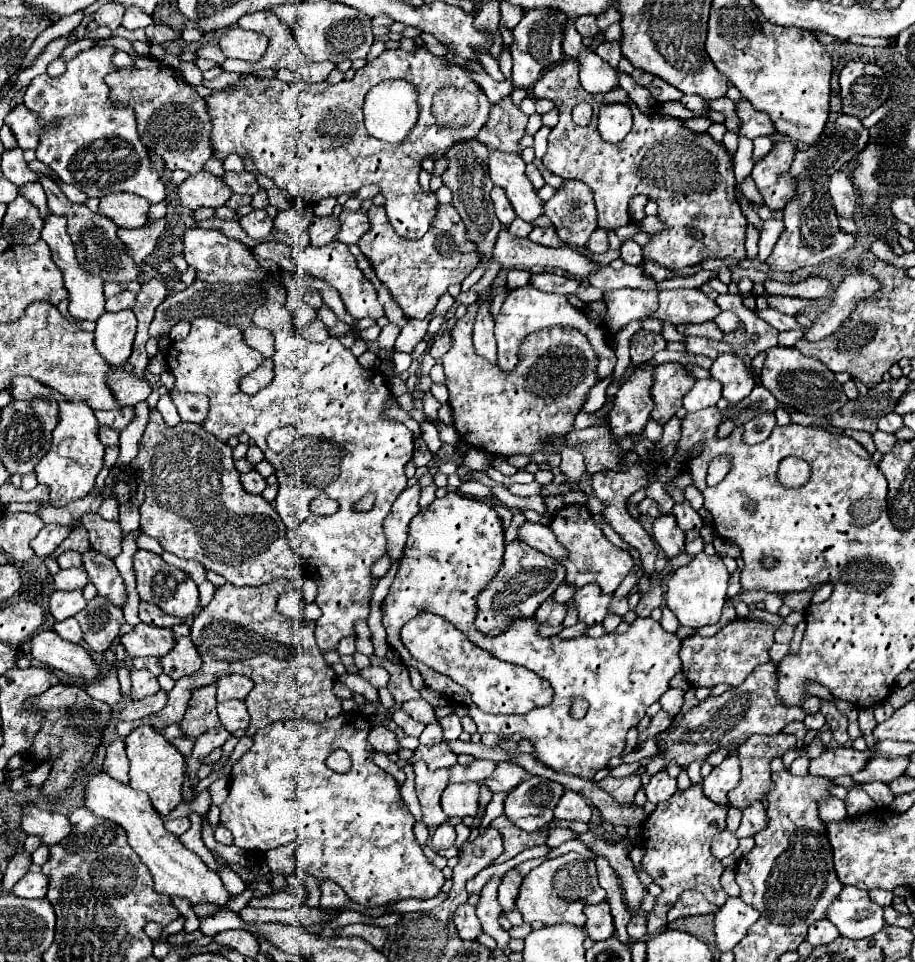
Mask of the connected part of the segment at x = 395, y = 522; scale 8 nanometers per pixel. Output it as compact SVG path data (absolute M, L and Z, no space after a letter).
M416 483L412 487L408 487L396 499L388 519L384 519L384 533L386 533L386 539L388 539L386 555L392 559L390 563L402 559L404 543L406 543L406 537L408 537L408 523L420 511L418 497L420 497L420 485Z

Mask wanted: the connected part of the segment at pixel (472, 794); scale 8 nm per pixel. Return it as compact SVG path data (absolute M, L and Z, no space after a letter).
M450 783L442 793L442 807L448 817L476 817L478 803L478 783Z

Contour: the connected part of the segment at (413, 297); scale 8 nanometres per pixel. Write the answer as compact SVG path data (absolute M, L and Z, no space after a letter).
M452 205L438 207L432 227L418 241L396 235L383 206L371 206L368 217L372 229L360 239L358 247L374 267L376 277L384 283L384 287L390 291L390 295L408 319L428 317L436 307L438 299L448 291L448 287L454 283L462 283L480 261L476 245L466 241L464 223L460 221Z

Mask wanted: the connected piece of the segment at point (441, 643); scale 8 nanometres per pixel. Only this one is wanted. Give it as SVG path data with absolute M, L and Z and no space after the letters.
M434 613L418 615L410 623L406 623L402 627L402 643L418 661L436 669L438 673L448 675L458 685L466 687L472 695L472 701L486 713L526 713L534 707L548 705L552 701L554 693L548 681L540 679L526 667L494 659L484 649L472 645L458 629L452 627L452 623Z

